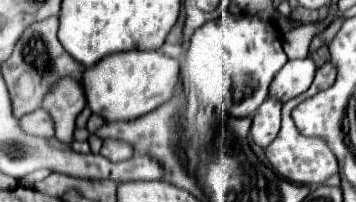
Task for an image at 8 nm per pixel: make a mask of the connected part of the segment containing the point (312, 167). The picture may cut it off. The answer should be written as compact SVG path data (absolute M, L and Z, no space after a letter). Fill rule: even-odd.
M326 63L324 67L320 67L316 71L316 77L314 77L314 81L312 81L312 85L310 85L308 91L304 91L296 99L290 99L290 101L286 101L282 105L282 129L280 129L278 137L272 141L272 145L266 149L266 157L268 157L270 165L272 165L272 169L280 177L284 177L284 179L288 179L292 183L298 183L298 185L322 185L330 175L338 173L338 161L336 161L334 153L328 149L328 145L324 145L324 141L320 141L320 139L300 135L298 129L296 129L296 125L294 125L294 121L292 121L292 117L290 117L292 109L298 103L302 103L304 99L316 95L322 89L328 89L334 83L334 79L336 79L336 69L332 69L332 65Z

